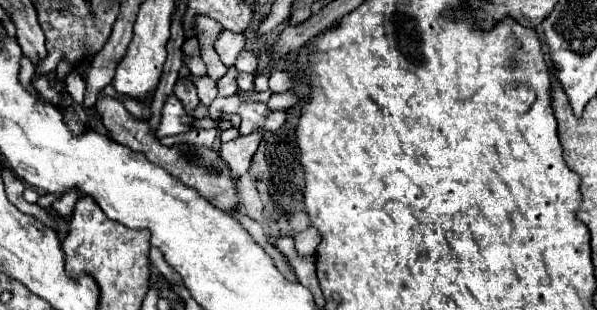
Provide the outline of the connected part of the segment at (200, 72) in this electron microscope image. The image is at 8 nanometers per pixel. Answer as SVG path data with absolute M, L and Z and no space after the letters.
M183 56L183 62L189 66L189 70L191 70L191 74L195 76L195 78L205 78L207 76L207 68L205 68L205 64L203 64L203 60L197 56L197 58L187 58L187 56Z

